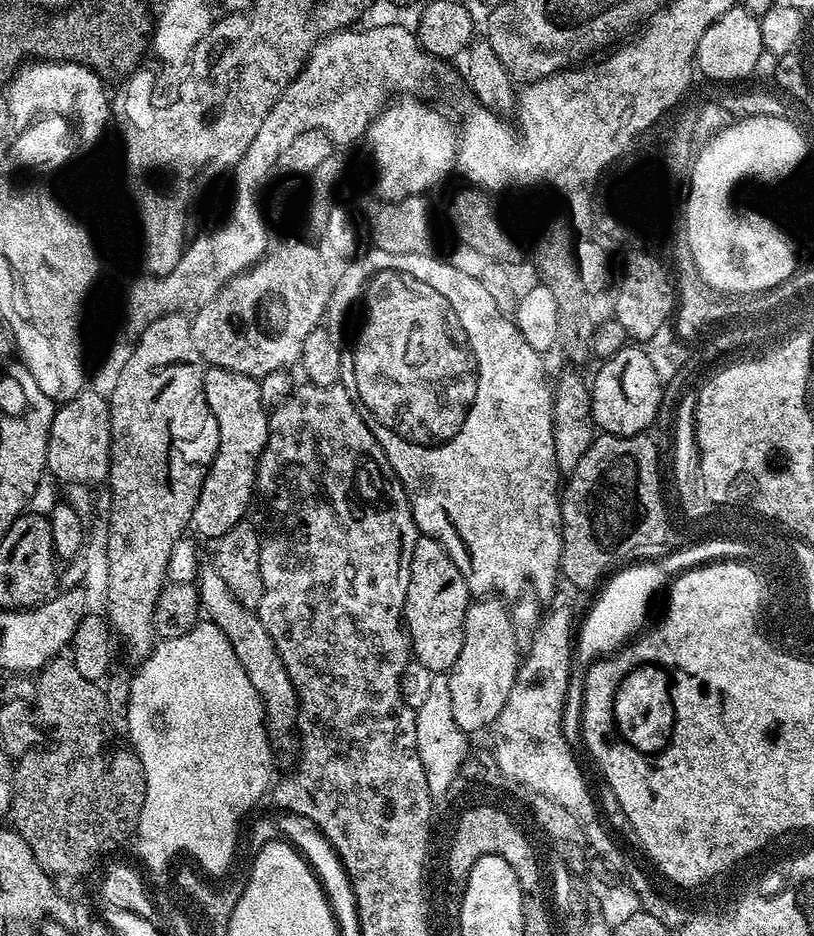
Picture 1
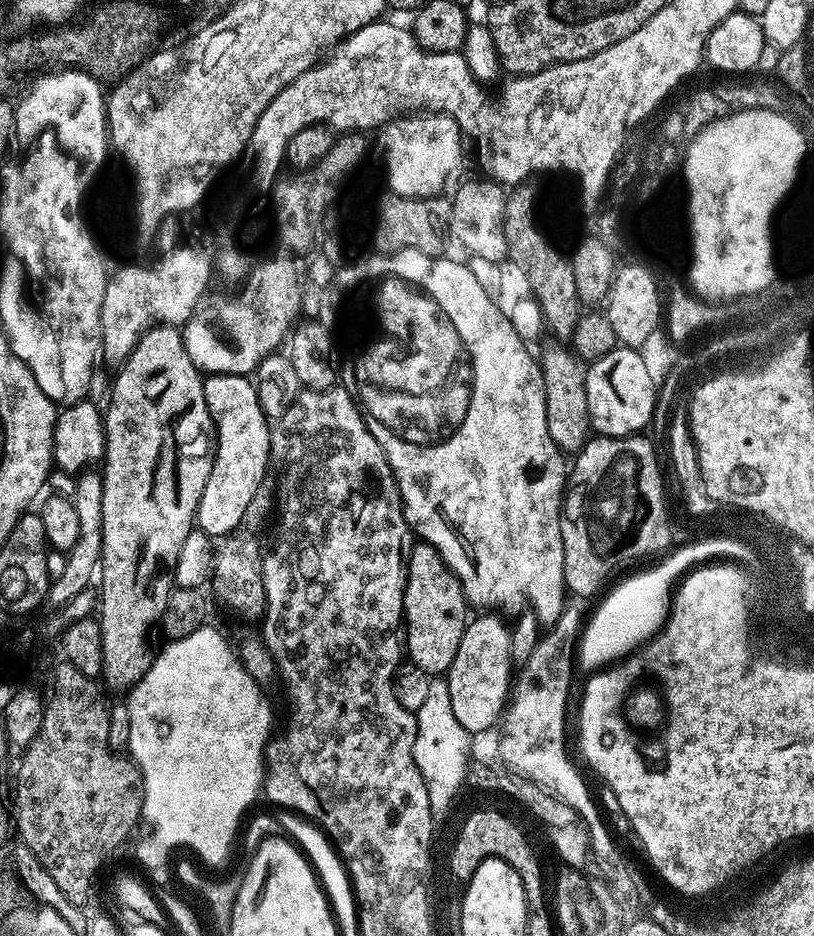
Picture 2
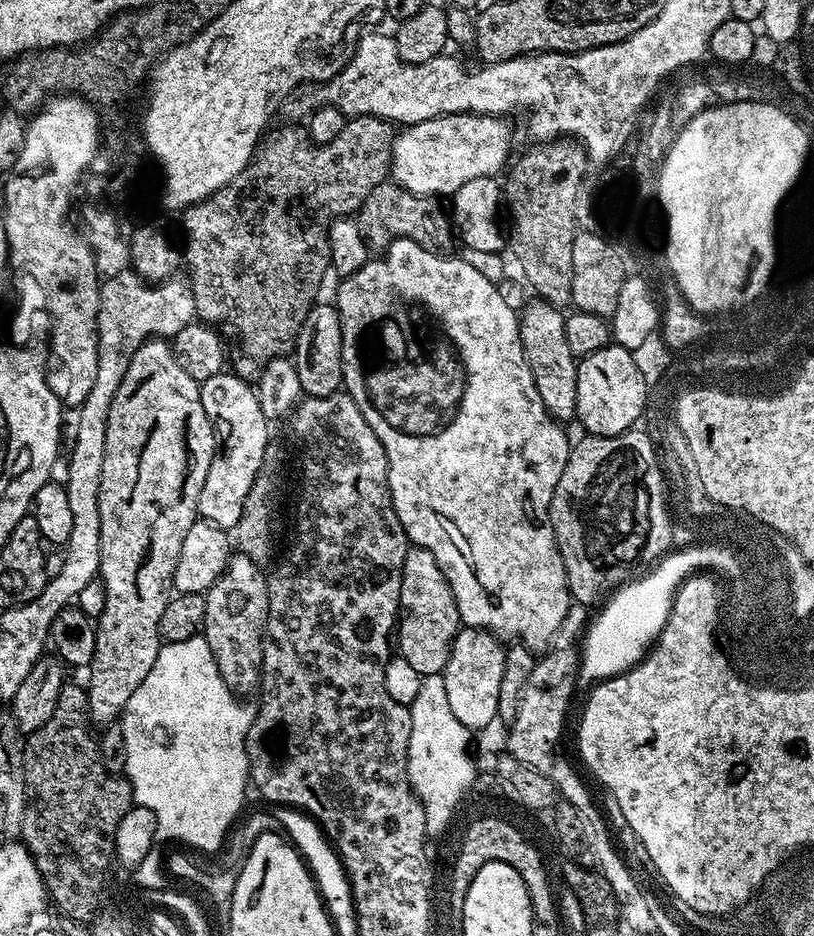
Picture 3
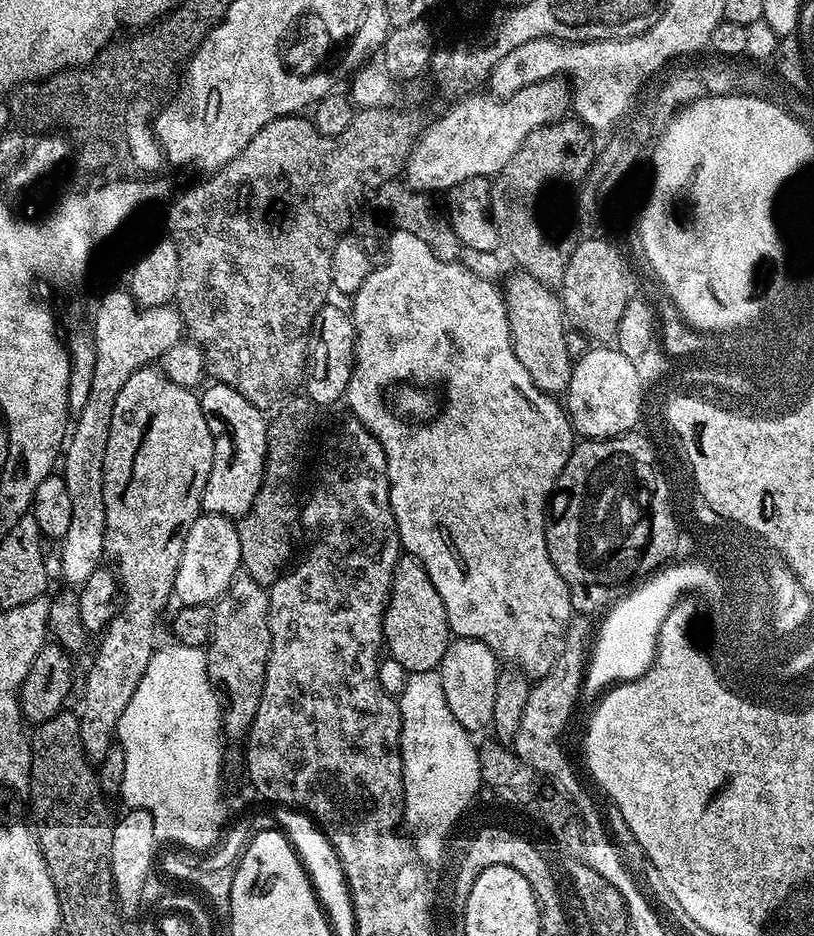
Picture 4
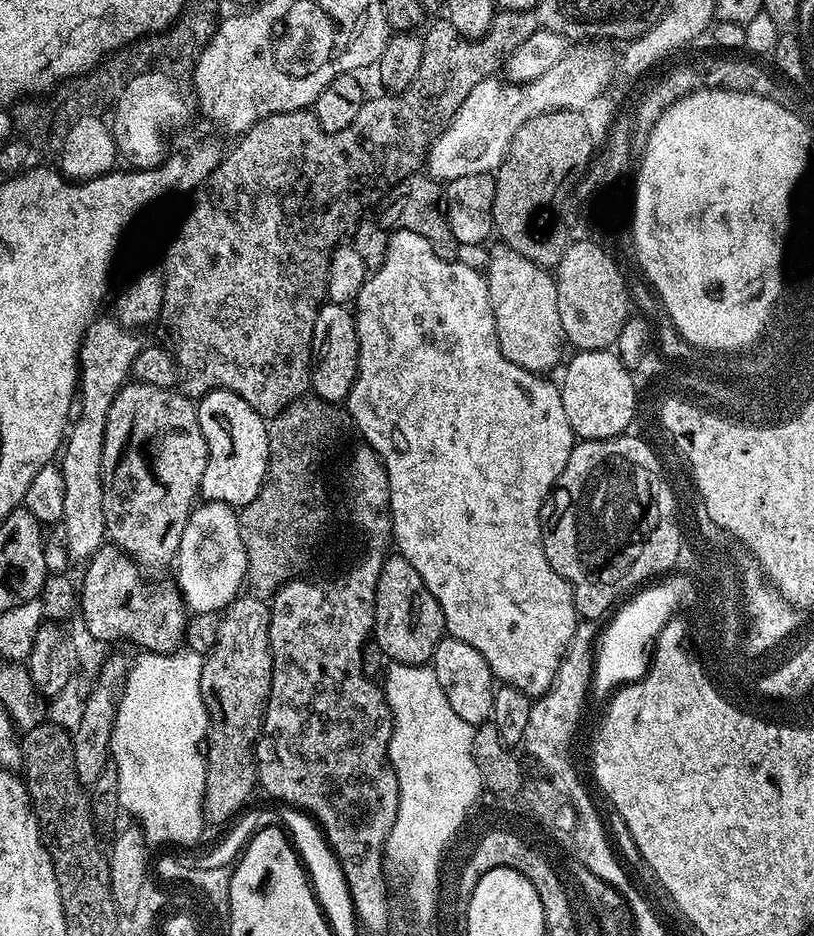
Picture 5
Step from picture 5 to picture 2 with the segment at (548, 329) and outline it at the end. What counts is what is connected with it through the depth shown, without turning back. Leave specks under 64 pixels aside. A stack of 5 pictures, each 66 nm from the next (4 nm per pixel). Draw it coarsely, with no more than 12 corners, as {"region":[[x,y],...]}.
{"region":[[567,347],[538,356],[546,426],[575,454],[592,427],[586,364]]}

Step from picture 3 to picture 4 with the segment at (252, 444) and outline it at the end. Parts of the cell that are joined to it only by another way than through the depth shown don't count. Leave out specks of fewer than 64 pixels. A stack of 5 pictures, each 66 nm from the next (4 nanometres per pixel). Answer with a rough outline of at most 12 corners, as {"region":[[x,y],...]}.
{"region":[[219,382],[199,393],[214,458],[200,499],[229,518],[264,478],[266,416]]}

